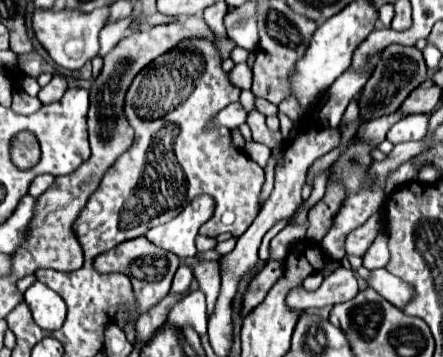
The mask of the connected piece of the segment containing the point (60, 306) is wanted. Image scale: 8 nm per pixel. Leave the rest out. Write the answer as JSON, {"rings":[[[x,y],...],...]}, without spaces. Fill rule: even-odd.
{"rings":[[[39,281],[29,287],[29,309],[33,321],[45,331],[60,329],[67,314],[63,299],[55,291],[43,287],[43,283]]]}

